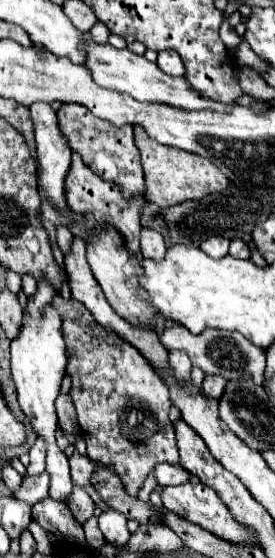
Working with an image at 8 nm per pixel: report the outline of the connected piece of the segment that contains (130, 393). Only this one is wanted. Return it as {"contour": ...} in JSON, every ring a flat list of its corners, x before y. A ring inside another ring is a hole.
{"contour":[[56,296,56,310,60,310,60,318,64,318,64,342,68,350,68,366,66,374,72,380,70,396,76,406,78,414,78,424,80,424,80,434,86,440,86,456,96,462,100,468,112,468,114,474,120,476,124,482,124,488,128,496,136,496,138,488,142,486,144,478,152,472,152,468,158,462,168,462,168,464,178,464,178,448,176,448,176,438,174,438,174,426,168,418,170,410,170,398,168,398,168,386,162,382,158,374,154,374,154,368,142,354,134,348,128,346,122,338,116,338,112,330,104,330,100,326,90,310,82,304,76,302,74,298,62,298]]}

